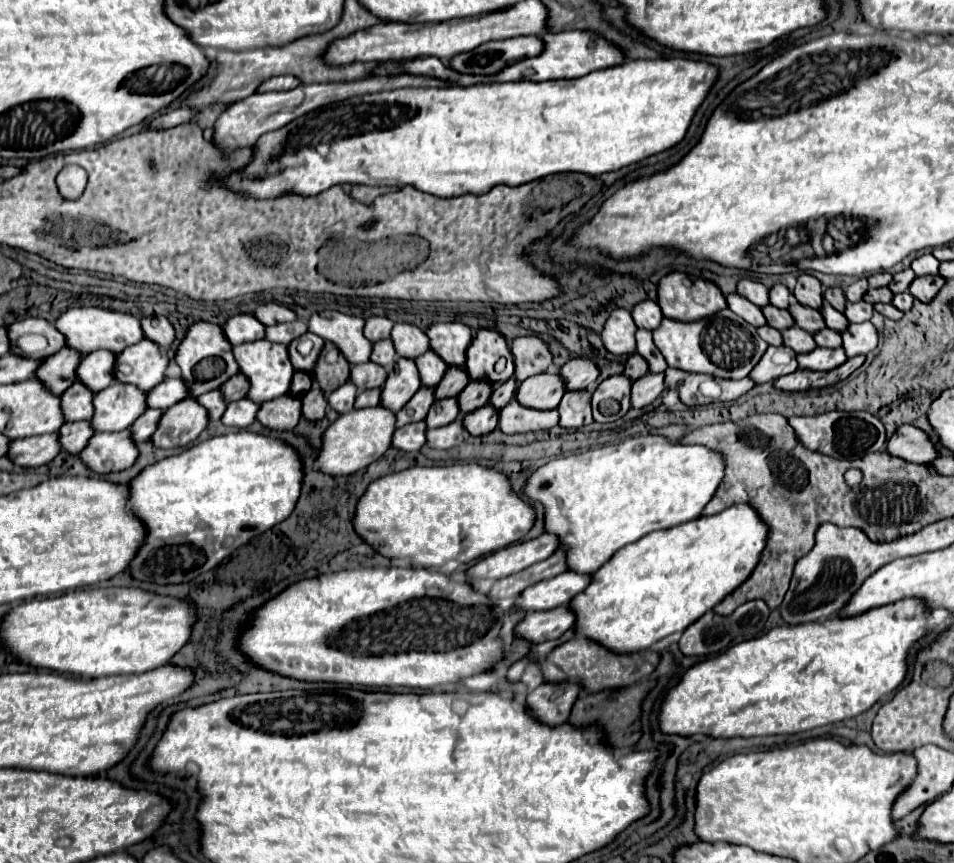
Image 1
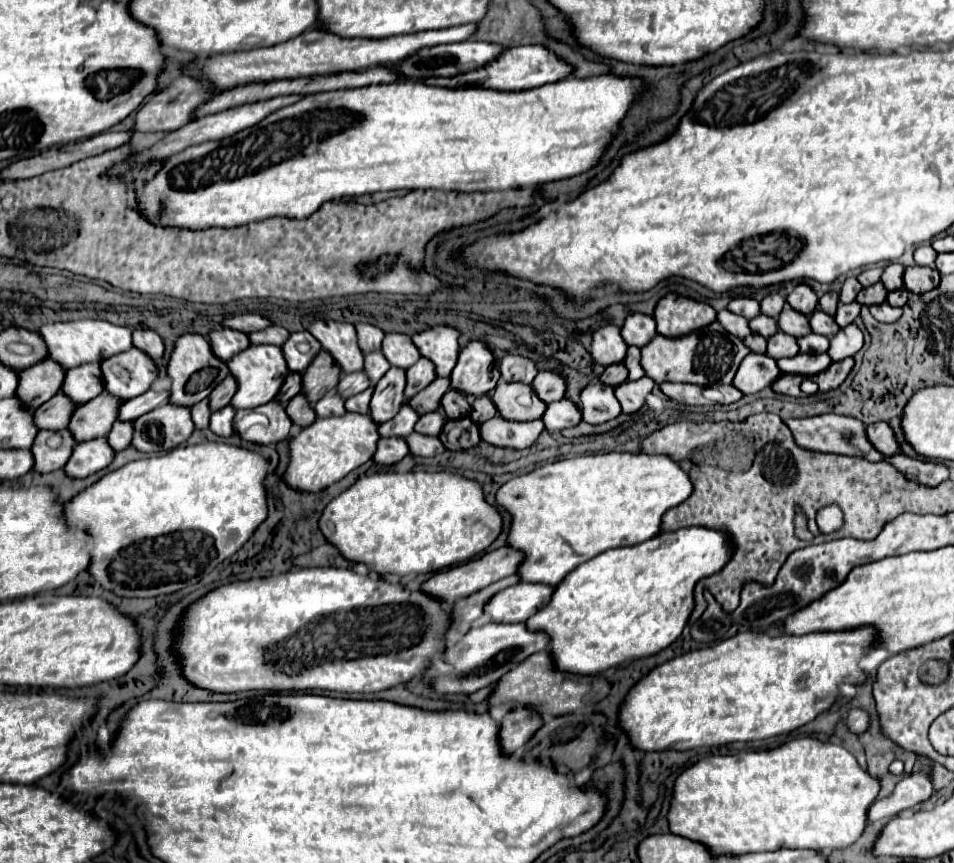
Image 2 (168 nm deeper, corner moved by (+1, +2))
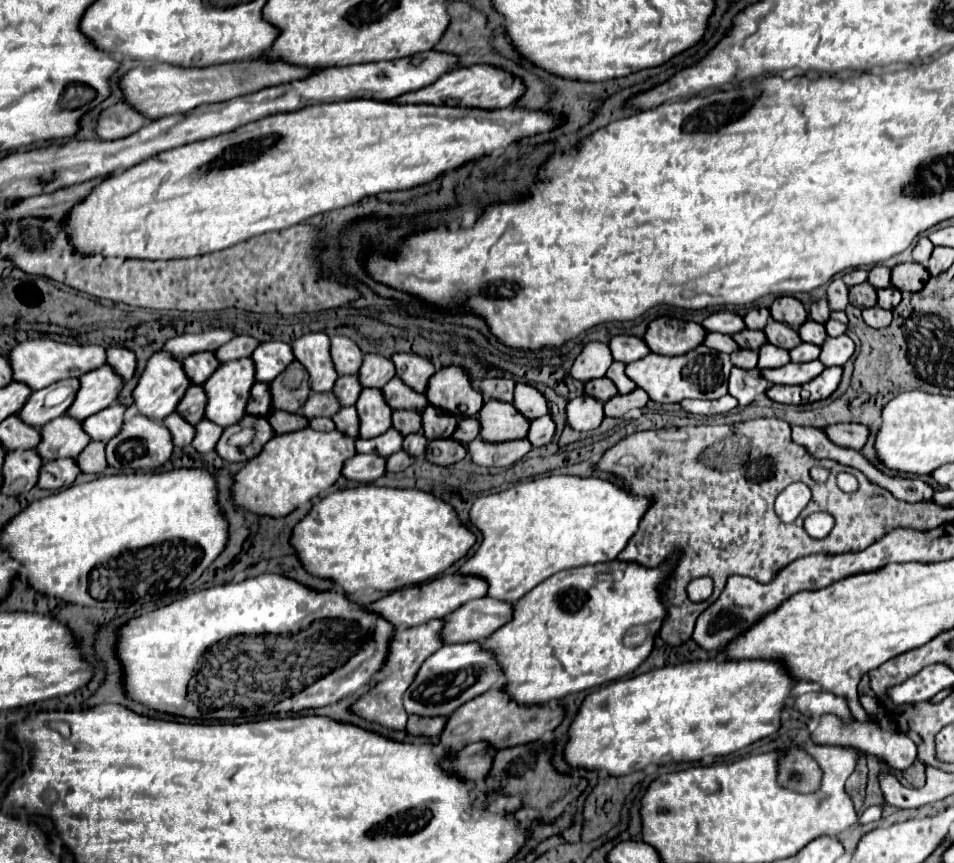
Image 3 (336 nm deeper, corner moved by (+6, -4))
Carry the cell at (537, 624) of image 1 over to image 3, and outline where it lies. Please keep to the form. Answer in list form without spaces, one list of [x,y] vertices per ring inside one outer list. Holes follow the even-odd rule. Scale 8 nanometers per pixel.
[[[478,642],[466,644],[450,644],[436,650],[432,656],[424,660],[414,682],[404,692],[404,710],[408,716],[440,716],[448,718],[456,708],[466,704],[468,700],[490,690],[498,678],[502,676],[500,666],[496,664],[490,652],[484,652]]]

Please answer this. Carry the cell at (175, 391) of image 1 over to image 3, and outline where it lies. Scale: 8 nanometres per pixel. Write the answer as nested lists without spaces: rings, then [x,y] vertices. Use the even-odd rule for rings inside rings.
[[[114,404],[92,414],[90,418],[84,420],[84,432],[88,432],[90,440],[108,442],[120,432],[122,422],[124,422],[124,410],[126,410],[124,406]]]

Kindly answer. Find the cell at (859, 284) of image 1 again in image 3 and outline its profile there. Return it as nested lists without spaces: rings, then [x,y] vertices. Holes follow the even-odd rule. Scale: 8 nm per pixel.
[[[836,278],[828,286],[828,304],[830,310],[844,310],[848,306],[848,286]]]

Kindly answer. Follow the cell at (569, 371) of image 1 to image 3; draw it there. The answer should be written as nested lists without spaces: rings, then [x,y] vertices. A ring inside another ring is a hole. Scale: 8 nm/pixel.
[[[516,384],[514,408],[520,414],[524,414],[528,420],[536,420],[536,418],[548,414],[548,404],[546,404],[544,396],[528,384]]]

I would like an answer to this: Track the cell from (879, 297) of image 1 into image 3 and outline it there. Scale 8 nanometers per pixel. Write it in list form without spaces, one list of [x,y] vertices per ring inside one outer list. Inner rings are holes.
[[[864,282],[850,288],[850,304],[858,308],[872,308],[876,304],[876,288]]]

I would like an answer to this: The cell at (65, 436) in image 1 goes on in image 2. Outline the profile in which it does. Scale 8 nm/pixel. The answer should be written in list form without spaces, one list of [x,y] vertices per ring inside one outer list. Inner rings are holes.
[[[41,430],[31,446],[31,452],[35,456],[35,470],[37,472],[51,472],[57,468],[63,468],[71,456],[75,442],[73,442],[73,434],[69,434],[69,430],[59,430],[59,432],[51,432],[51,430]]]

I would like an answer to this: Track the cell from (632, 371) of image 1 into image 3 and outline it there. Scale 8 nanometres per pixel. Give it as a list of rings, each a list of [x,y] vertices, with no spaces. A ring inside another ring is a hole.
[[[606,376],[604,378],[596,378],[596,380],[590,380],[584,384],[584,394],[586,396],[594,396],[596,400],[600,402],[606,402],[610,400],[612,396],[616,396],[616,386],[612,386],[612,380],[608,380]]]

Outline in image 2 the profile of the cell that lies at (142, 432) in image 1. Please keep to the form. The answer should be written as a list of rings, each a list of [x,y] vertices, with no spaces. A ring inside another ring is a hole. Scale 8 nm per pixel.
[[[117,422],[113,430],[107,434],[107,440],[115,452],[127,448],[129,442],[133,440],[133,422]]]

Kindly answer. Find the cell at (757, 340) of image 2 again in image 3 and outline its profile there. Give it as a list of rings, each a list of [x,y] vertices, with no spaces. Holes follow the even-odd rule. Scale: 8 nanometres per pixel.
[[[736,350],[736,352],[732,352],[732,364],[736,366],[736,368],[744,368],[744,370],[750,370],[750,368],[756,368],[756,364],[758,364],[758,352],[754,352],[754,350]]]

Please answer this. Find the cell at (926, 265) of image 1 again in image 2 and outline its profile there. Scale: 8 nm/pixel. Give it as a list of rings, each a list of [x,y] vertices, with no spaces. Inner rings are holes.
[[[921,244],[917,250],[915,250],[915,264],[917,266],[929,266],[929,268],[935,268],[935,258],[937,258],[937,252],[931,248],[931,244]]]

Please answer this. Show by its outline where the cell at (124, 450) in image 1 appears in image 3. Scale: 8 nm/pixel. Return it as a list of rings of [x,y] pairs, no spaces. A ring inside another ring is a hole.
[[[74,458],[44,462],[44,468],[40,468],[40,480],[36,482],[36,486],[46,488],[46,490],[68,488],[78,474],[80,474],[80,470],[78,470]]]

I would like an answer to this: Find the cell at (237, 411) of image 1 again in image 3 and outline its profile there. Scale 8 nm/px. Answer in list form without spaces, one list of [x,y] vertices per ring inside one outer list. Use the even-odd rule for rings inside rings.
[[[200,420],[200,424],[194,426],[196,428],[196,436],[194,436],[194,442],[192,446],[200,452],[200,454],[208,454],[214,450],[216,442],[220,440],[220,434],[222,434],[222,428],[210,420]]]

